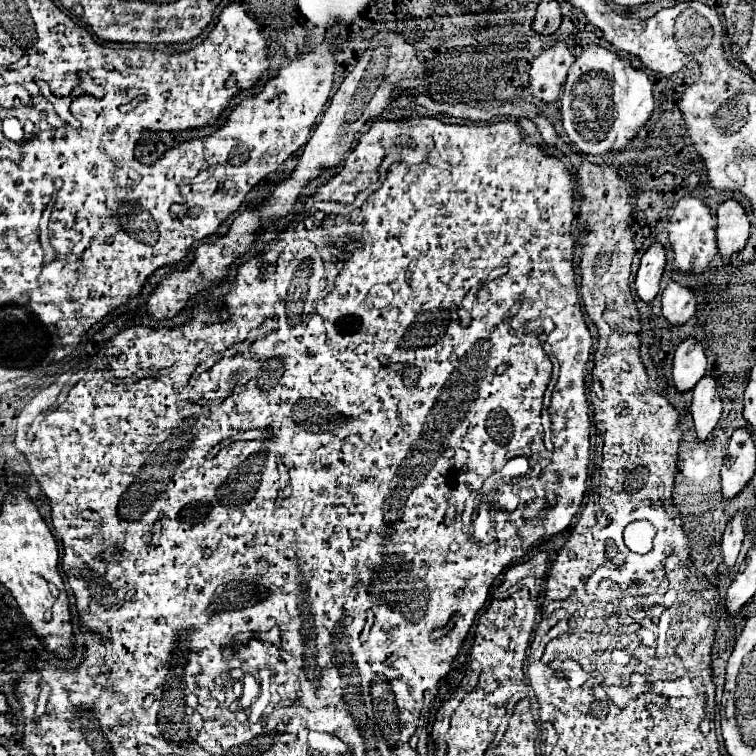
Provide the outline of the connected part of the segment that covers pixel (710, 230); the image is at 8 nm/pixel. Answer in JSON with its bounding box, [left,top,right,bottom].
[668,196,718,274]

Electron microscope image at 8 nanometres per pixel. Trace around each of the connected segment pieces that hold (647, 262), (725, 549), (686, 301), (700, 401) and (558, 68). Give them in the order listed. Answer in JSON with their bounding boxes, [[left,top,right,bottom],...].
[[636,244,666,304],[720,514,746,568],[662,282,696,326],[690,376,720,442],[530,42,576,104]]

